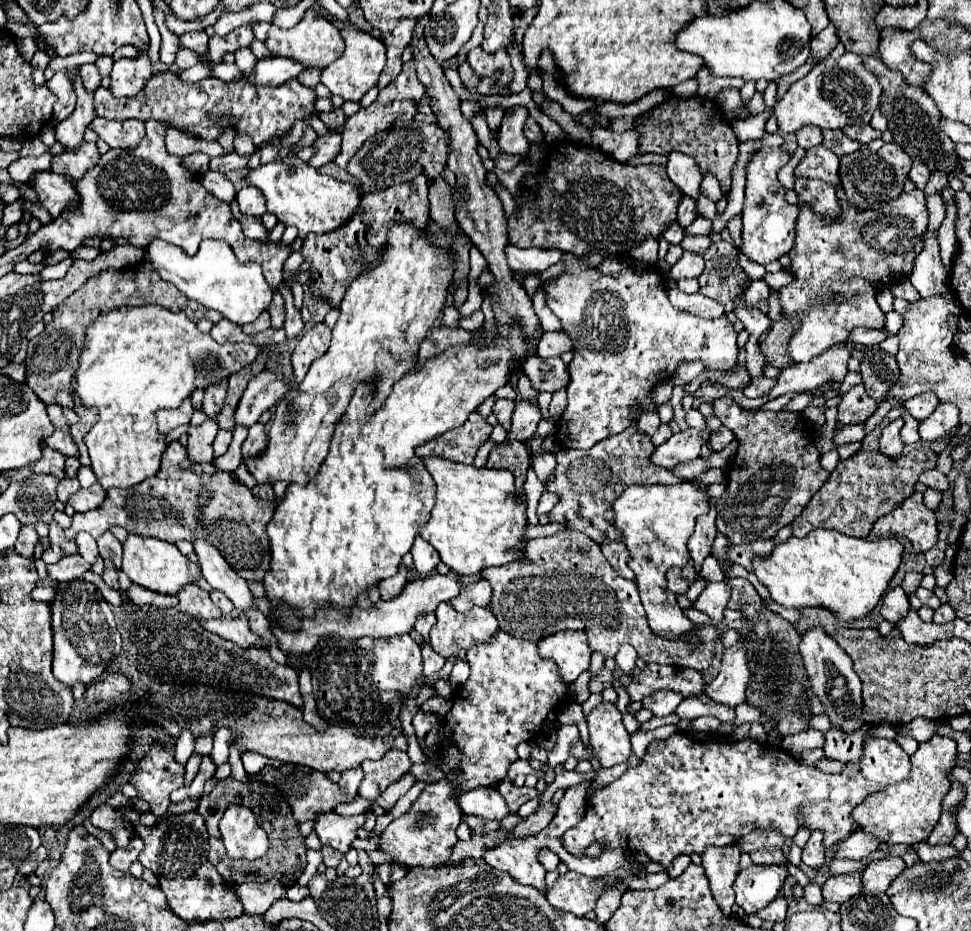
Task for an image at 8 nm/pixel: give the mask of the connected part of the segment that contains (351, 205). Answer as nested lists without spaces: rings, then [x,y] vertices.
[[[288,159],[272,161],[258,166],[256,170],[248,170],[244,178],[250,186],[256,186],[264,192],[268,210],[282,222],[284,226],[296,226],[300,238],[316,232],[324,234],[342,226],[356,210],[360,202],[360,194],[356,186],[334,180],[332,176],[322,176],[316,168],[306,164],[288,164]]]

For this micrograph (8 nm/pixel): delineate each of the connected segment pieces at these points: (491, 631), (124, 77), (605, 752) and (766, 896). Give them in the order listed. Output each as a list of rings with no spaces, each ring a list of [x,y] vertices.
[[[442,602],[436,608],[436,624],[430,630],[430,646],[444,658],[456,656],[460,650],[468,650],[480,642],[490,642],[498,632],[498,620],[490,608],[474,608],[472,612],[456,612],[450,604]]]
[[[148,54],[116,60],[110,76],[110,90],[114,96],[136,96],[145,85],[146,78],[152,76]]]
[[[598,704],[598,708],[588,714],[588,730],[592,752],[600,758],[604,768],[630,758],[630,734],[626,732],[622,714],[614,704]]]
[[[750,866],[742,870],[734,882],[736,904],[746,914],[756,914],[782,894],[784,880],[788,876],[786,866]]]

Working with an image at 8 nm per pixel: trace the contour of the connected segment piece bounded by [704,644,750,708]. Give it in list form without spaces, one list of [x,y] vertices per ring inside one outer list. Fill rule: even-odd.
[[[744,644],[740,648],[724,650],[720,672],[706,686],[704,694],[708,698],[712,698],[716,704],[724,704],[724,706],[730,706],[730,708],[736,708],[738,704],[742,704],[746,682],[750,678],[746,662],[748,662],[748,658],[746,658]]]

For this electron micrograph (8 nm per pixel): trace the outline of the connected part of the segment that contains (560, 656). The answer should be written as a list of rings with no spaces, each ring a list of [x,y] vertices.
[[[556,632],[538,642],[538,654],[554,660],[562,682],[572,684],[590,666],[590,648],[584,632]]]

